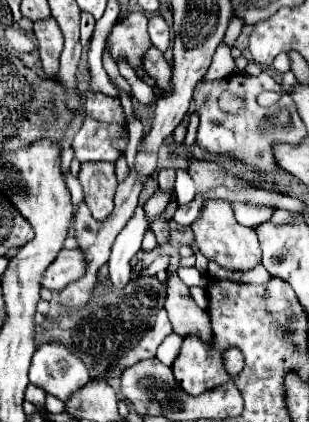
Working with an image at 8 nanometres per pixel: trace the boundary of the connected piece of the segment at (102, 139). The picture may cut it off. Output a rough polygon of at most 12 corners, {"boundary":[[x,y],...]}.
{"boundary":[[84,119],[72,149],[78,161],[114,163],[112,141],[126,125]]}

